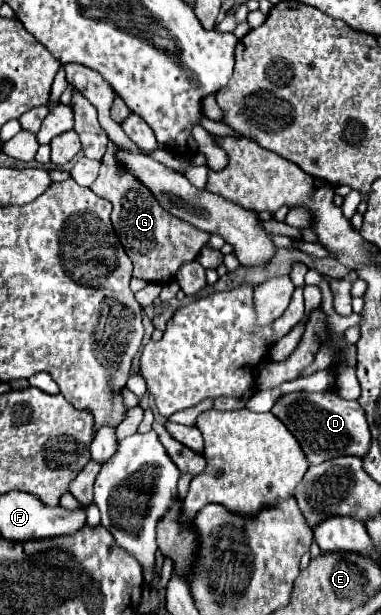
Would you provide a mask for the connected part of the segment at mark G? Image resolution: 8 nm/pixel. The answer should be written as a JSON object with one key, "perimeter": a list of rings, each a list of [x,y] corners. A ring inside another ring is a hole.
{"perimeter":[[[111,144],[105,152],[105,158],[101,162],[101,170],[97,180],[91,184],[91,190],[109,200],[113,206],[111,212],[111,222],[113,228],[119,236],[119,242],[123,244],[127,256],[133,262],[133,276],[143,278],[147,282],[157,282],[157,284],[169,284],[175,280],[177,270],[193,262],[199,254],[199,250],[205,246],[209,236],[205,232],[199,232],[197,228],[191,228],[191,224],[167,214],[155,196],[143,188],[131,174],[123,172],[119,166],[115,166],[115,144]]]}

